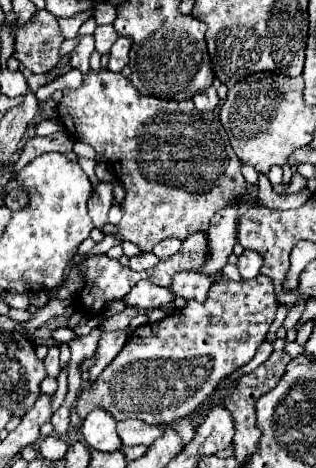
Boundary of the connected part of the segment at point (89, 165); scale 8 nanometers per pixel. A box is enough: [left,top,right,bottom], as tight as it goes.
[79,158,99,186]

